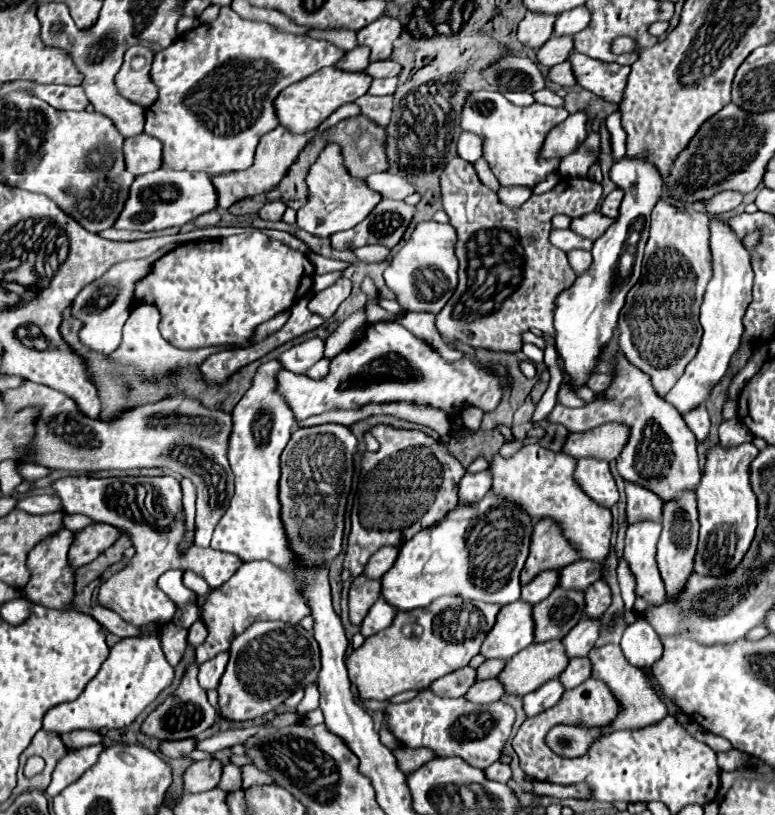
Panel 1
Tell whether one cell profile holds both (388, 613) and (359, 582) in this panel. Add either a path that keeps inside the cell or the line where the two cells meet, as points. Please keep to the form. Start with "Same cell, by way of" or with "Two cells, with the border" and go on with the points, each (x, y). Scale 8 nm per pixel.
Two cells, with the border (361, 626), (364, 617), (372, 608), (372, 605), (381, 598)

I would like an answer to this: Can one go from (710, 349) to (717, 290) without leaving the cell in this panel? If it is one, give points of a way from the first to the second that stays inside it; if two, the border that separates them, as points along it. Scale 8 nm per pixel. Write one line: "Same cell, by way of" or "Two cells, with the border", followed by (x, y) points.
Same cell, by way of (723, 320)

